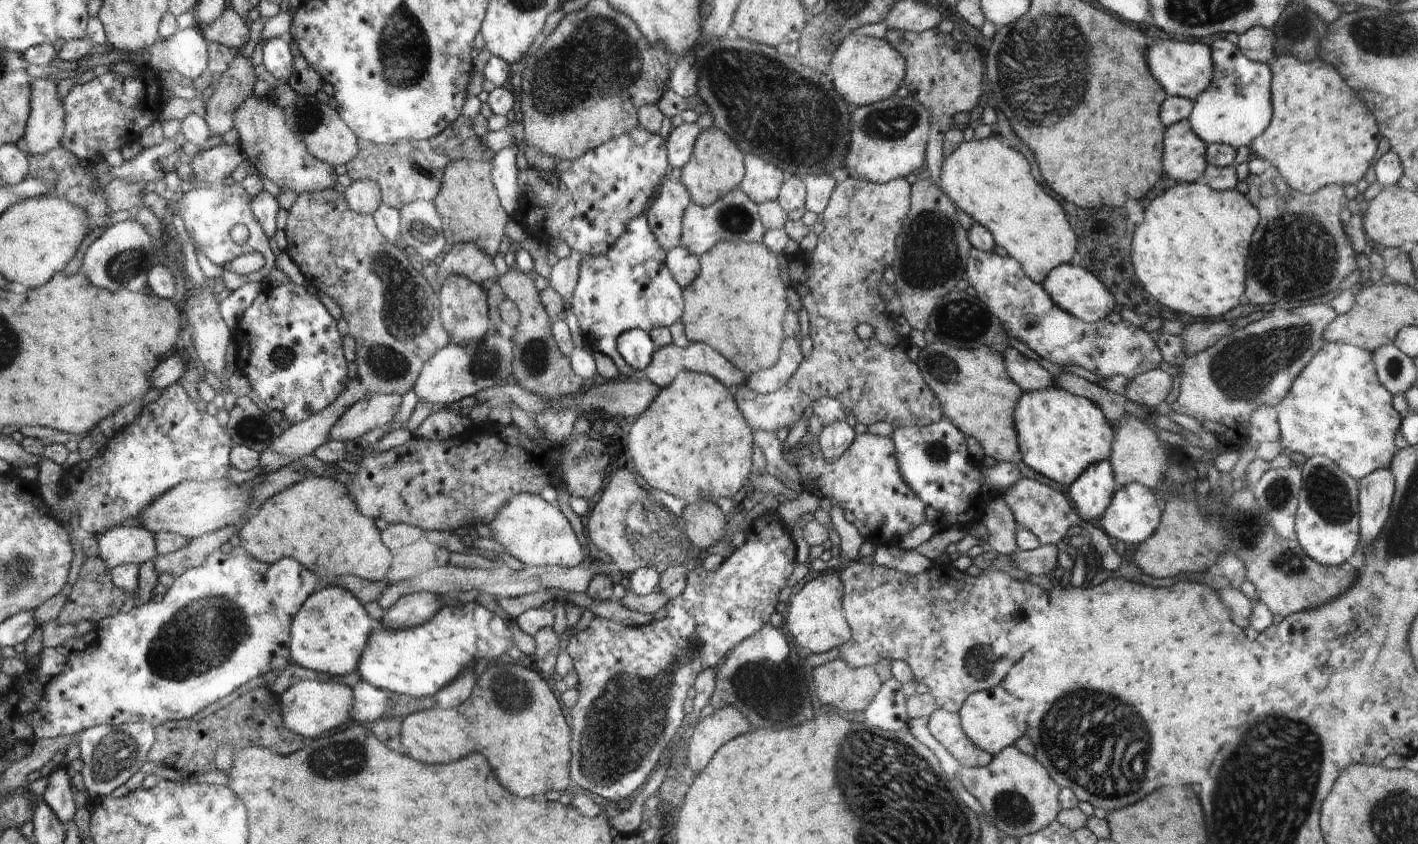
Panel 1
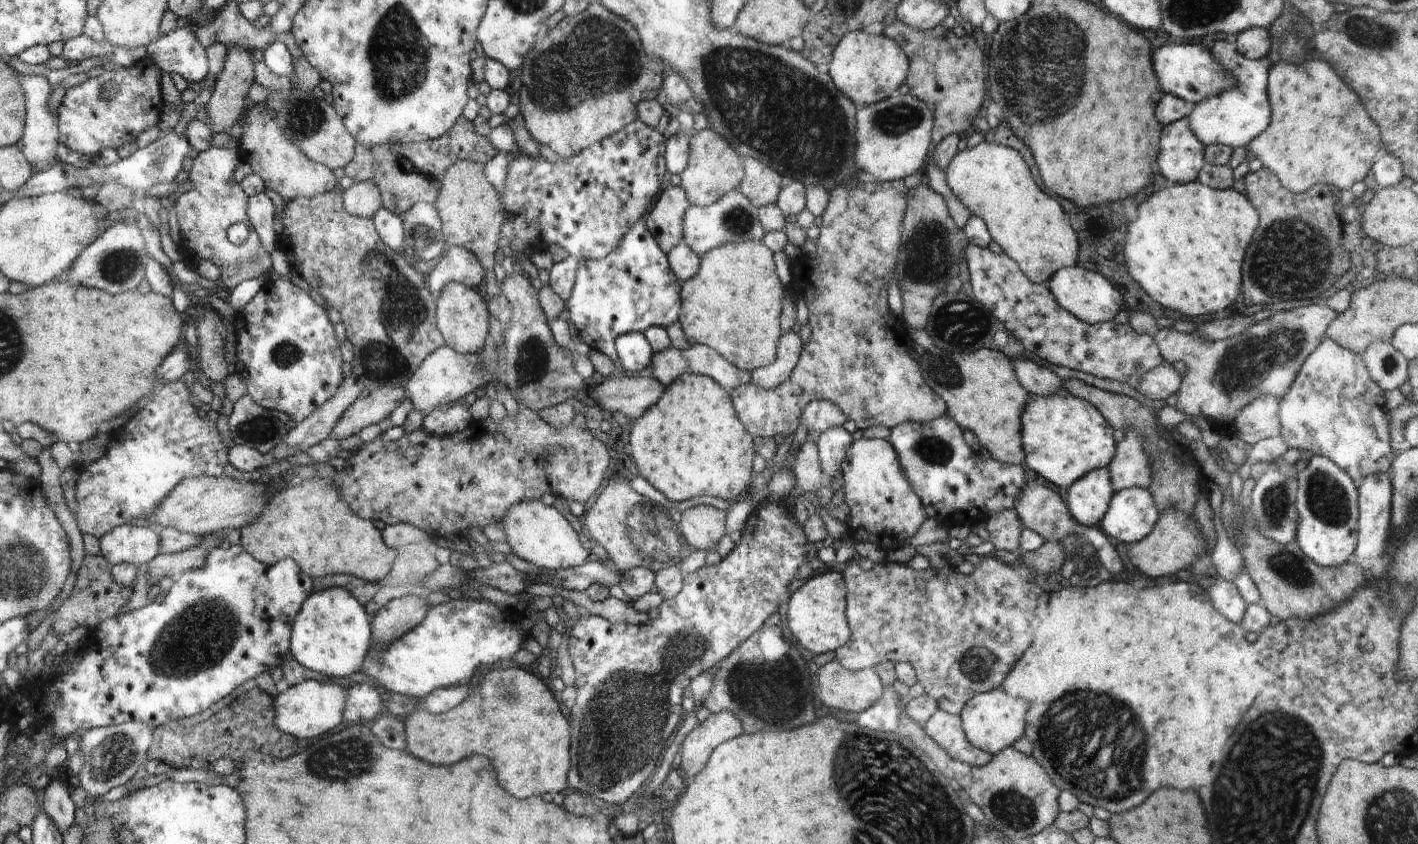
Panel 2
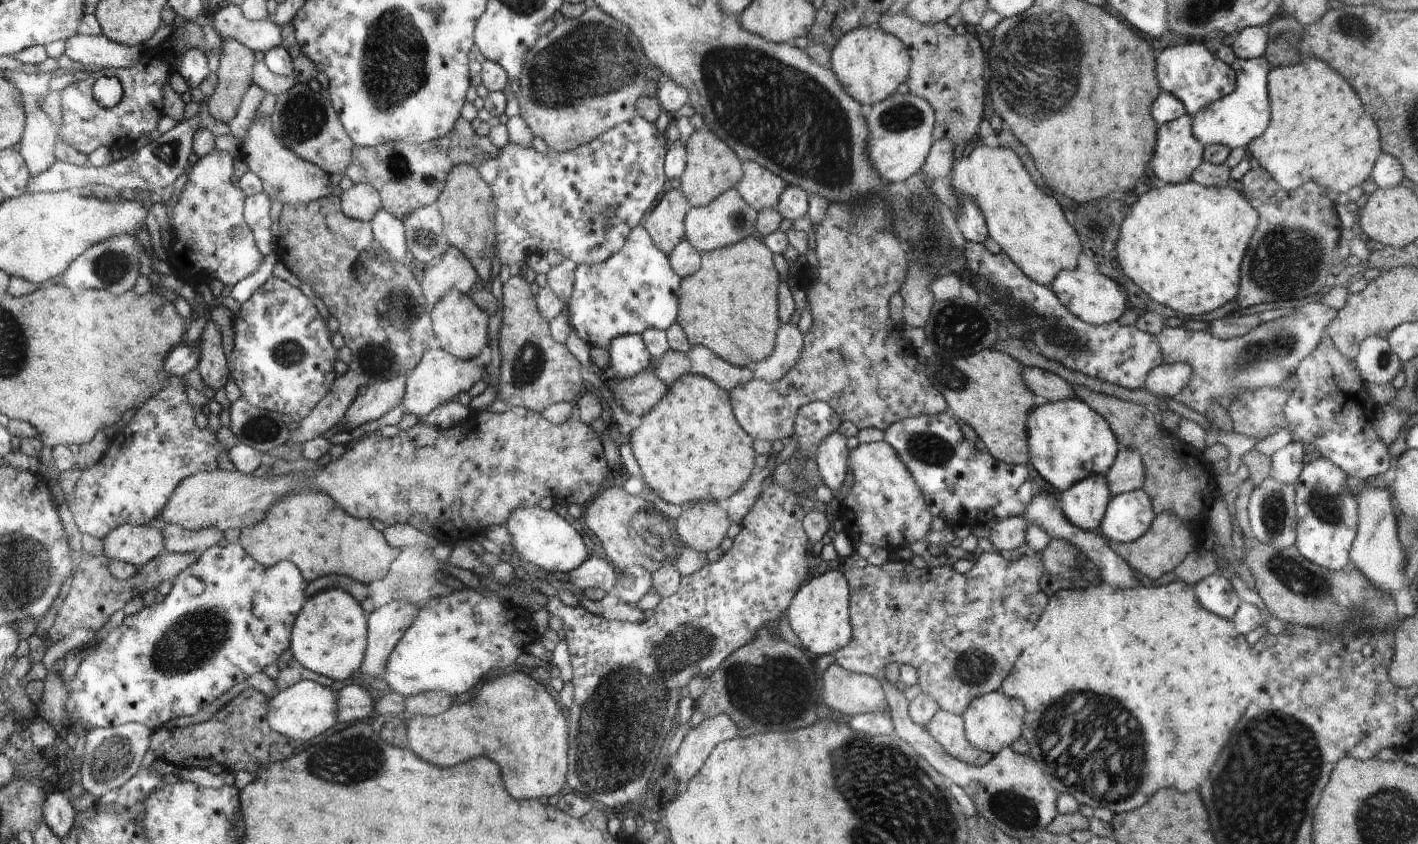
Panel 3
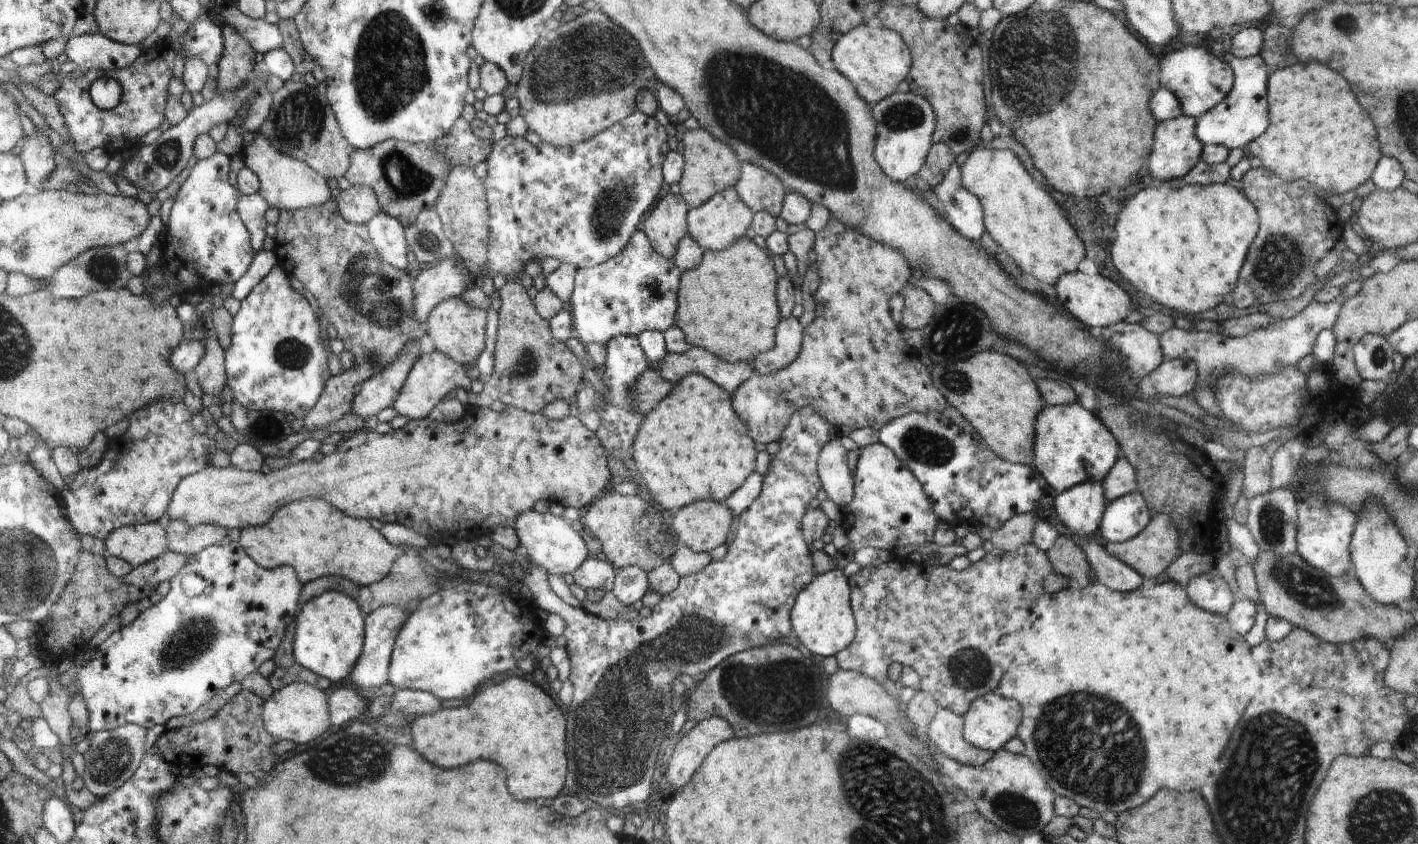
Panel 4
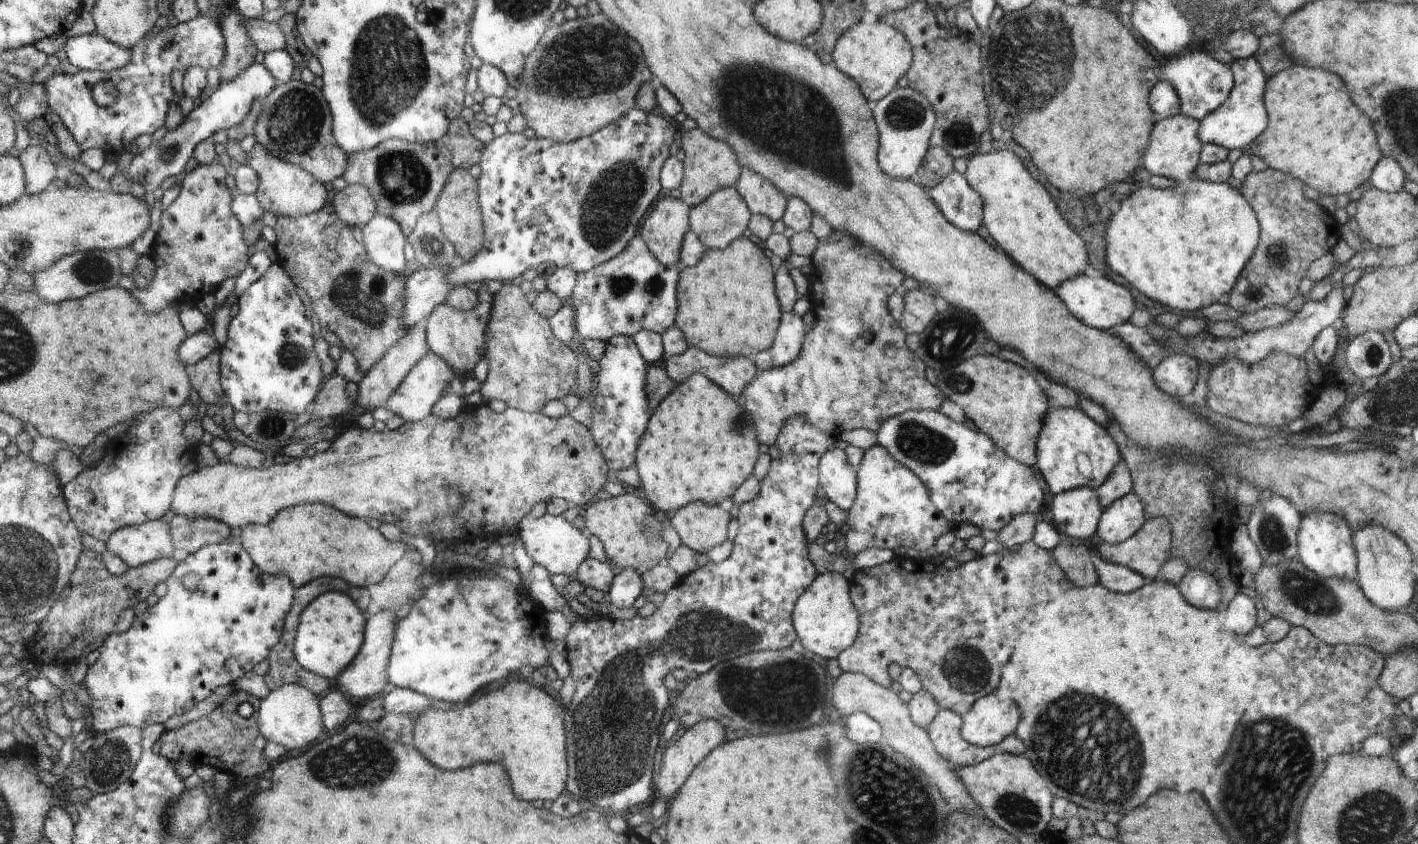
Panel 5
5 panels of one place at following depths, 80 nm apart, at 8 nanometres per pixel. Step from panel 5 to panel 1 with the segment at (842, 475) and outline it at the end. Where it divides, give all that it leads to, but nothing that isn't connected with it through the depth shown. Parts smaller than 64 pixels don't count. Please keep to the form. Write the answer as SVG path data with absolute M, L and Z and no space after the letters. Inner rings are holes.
M847 420L830 423L818 437L818 451L823 454L824 460L832 462L849 450L855 436L854 427Z

